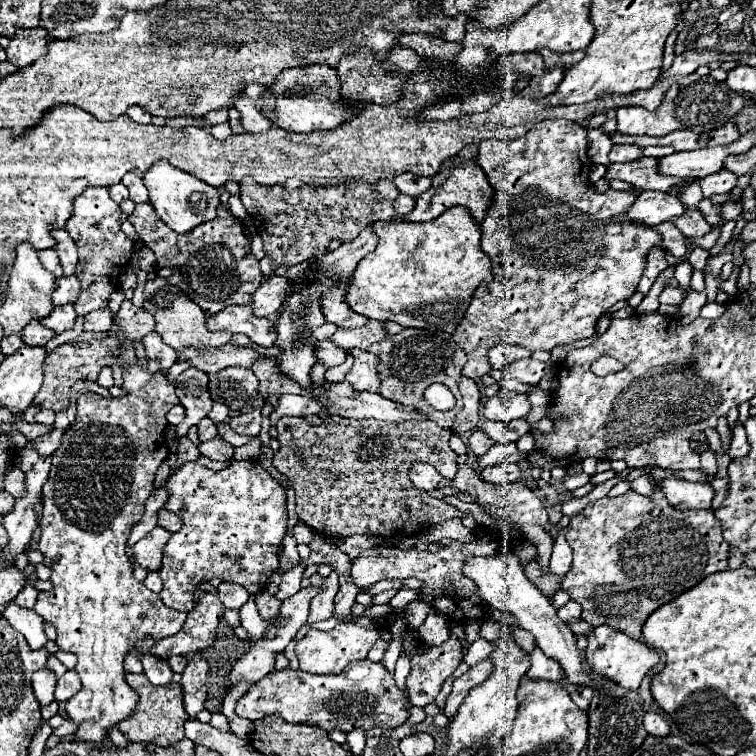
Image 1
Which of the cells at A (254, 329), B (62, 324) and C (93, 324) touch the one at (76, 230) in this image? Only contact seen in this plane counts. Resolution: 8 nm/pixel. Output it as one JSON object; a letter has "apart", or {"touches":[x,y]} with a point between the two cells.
{"A":"apart","B":{"touches":[74,309]},"C":{"touches":[96,309]}}

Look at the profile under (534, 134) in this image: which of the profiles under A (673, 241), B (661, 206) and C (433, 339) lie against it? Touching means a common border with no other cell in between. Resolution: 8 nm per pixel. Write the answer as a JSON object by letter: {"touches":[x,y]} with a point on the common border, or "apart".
{"A":{"touches":[659,235]},"B":{"touches":[636,220]},"C":{"touches":[463,352]}}

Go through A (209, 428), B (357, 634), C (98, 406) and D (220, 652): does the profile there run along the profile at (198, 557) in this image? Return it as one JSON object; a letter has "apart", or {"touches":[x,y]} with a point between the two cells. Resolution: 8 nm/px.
{"A":"apart","B":"apart","C":{"touches":[170,607]},"D":"apart"}

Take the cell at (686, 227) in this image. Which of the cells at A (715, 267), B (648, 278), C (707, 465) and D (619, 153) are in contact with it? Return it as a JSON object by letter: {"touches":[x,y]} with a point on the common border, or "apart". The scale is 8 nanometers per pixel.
{"A":"apart","B":"apart","C":"apart","D":"apart"}

